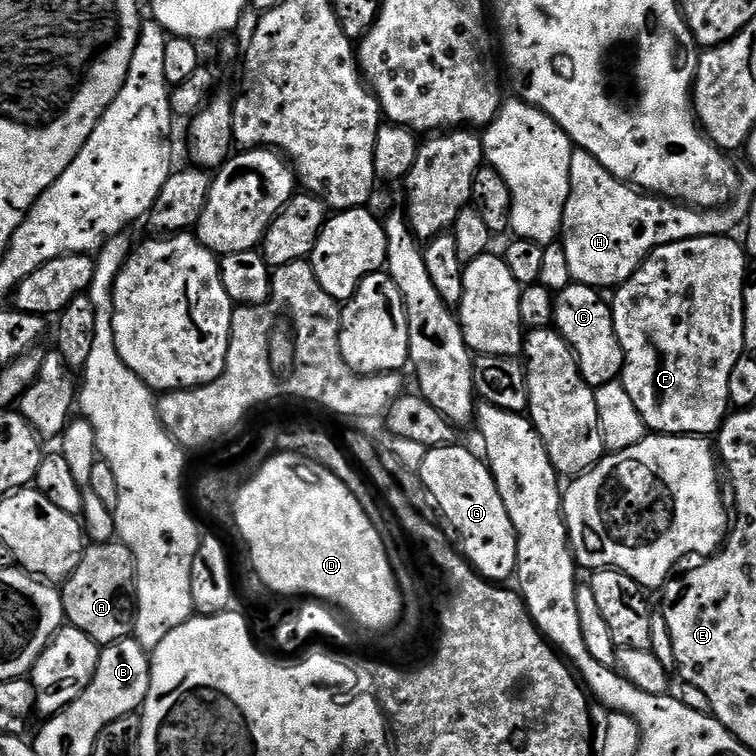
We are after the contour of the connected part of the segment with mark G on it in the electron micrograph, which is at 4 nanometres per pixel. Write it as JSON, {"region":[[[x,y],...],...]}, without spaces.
{"region":[[[460,447],[428,449],[418,479],[448,519],[447,527],[460,535],[458,548],[464,559],[489,582],[511,581],[516,574],[518,542],[510,514],[506,514],[506,506],[502,506],[502,494],[498,494],[498,486],[487,463],[477,453],[476,457],[470,449]]]}

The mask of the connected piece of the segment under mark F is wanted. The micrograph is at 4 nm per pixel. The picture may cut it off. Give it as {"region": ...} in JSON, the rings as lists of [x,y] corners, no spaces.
{"region":[[[731,235],[690,238],[658,246],[625,284],[615,289],[610,307],[624,351],[622,383],[649,433],[703,436],[719,433],[730,412],[730,378],[744,349],[744,260],[746,248]]]}

